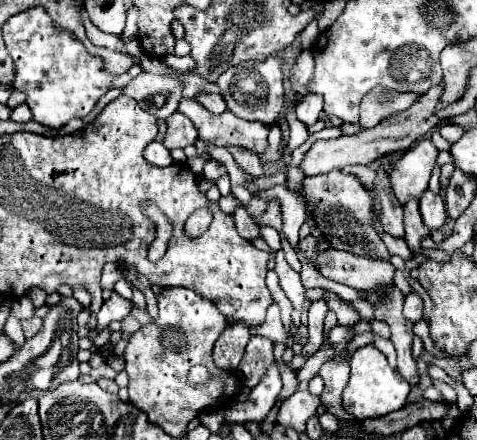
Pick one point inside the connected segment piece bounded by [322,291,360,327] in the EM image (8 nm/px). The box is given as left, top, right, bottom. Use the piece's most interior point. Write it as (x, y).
(347, 317)

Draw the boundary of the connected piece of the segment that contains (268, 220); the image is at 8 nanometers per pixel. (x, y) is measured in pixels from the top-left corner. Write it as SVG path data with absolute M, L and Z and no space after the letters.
M270 199L264 217L260 219L260 225L272 225L274 229L282 231L282 209L280 209L280 201L278 199Z

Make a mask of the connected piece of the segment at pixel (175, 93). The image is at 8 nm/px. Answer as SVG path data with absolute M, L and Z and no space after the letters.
M140 73L138 77L134 77L124 89L124 95L132 97L144 111L148 111L150 115L158 117L158 119L168 119L176 109L178 109L178 101L182 99L182 83L172 77L172 75L152 75L152 73Z

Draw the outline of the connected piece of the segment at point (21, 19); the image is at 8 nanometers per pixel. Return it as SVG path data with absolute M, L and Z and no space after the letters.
M30 9L14 15L2 29L6 51L14 59L16 79L14 89L28 95L26 103L34 113L34 121L60 129L74 117L86 117L96 101L108 91L114 75L102 69L102 59L90 57L80 41L74 41L70 33L60 33L44 13L44 9Z

